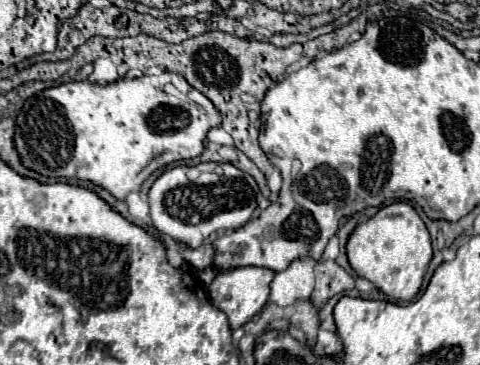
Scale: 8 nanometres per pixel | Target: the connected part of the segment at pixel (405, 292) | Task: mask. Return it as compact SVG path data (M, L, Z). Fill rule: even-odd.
M394 202L380 208L366 222L356 224L346 242L346 256L354 272L370 280L384 294L410 302L422 284L422 276L432 260L430 234L418 212L408 202Z

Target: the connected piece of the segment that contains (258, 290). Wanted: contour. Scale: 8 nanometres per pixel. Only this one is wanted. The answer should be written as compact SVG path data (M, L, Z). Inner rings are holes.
M214 266L204 268L198 278L210 286L208 294L210 300L214 302L214 306L218 306L230 322L230 328L240 328L244 322L248 322L250 318L254 318L266 304L268 298L268 284L274 278L274 272L268 268L258 268L258 266L236 266L236 268L228 268L228 270L218 270Z

